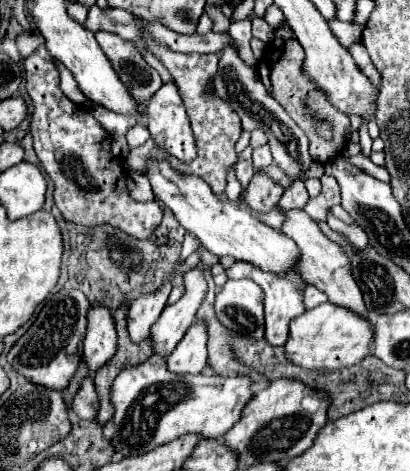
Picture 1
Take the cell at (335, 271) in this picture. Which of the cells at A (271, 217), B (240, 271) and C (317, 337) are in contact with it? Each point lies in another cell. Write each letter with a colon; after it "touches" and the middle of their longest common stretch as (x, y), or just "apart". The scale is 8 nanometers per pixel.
A: touches (283, 218)
B: touches (299, 275)
C: touches (348, 308)

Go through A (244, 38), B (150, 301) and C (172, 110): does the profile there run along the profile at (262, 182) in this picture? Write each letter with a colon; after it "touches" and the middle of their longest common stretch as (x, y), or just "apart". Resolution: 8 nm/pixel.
A: apart
B: apart
C: apart

